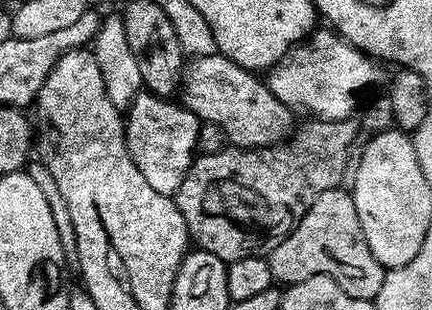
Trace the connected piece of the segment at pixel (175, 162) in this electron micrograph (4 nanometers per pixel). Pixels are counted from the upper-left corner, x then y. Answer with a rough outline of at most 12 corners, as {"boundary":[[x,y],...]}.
{"boundary":[[142,92],[125,143],[155,192],[176,195],[199,154],[201,119]]}

